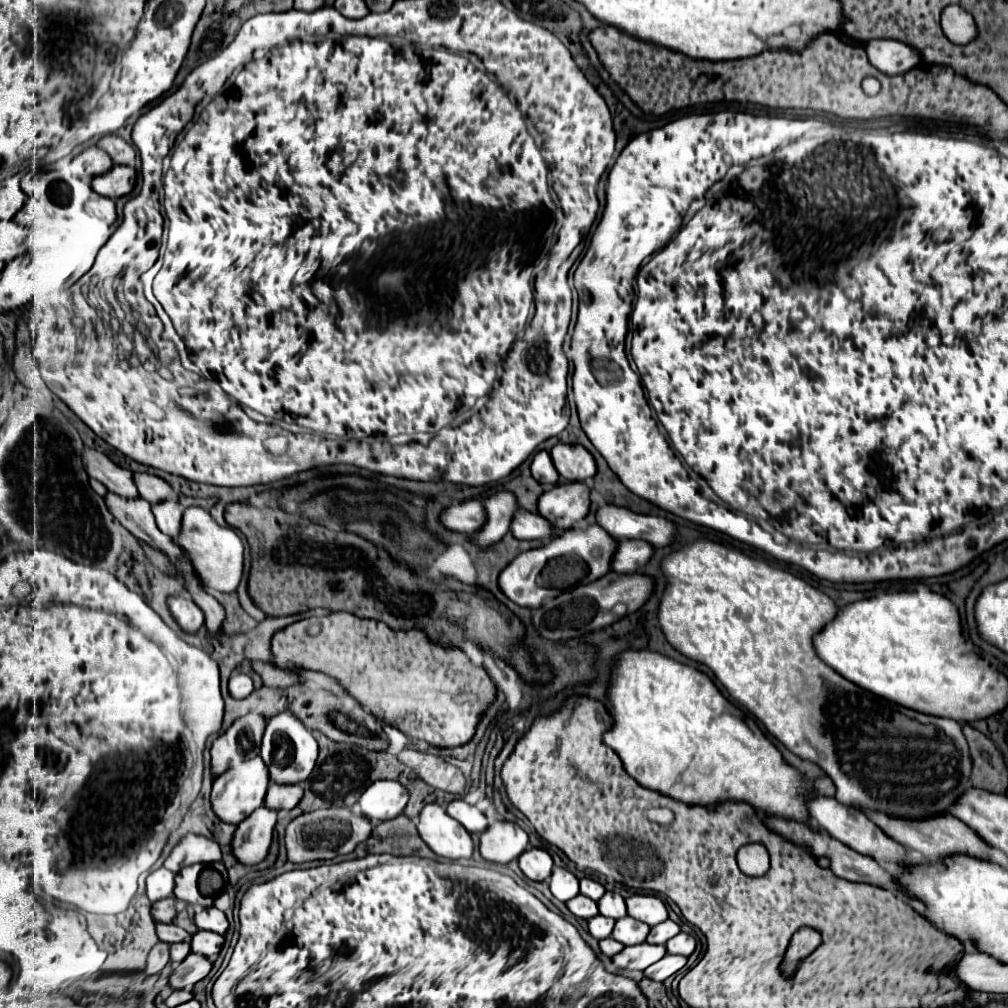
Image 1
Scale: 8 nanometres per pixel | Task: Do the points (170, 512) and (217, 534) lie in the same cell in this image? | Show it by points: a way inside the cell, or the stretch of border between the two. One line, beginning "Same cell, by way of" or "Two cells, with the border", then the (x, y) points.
Two cells, with the border (173, 538), (177, 538), (180, 535), (182, 529), (182, 518), (184, 509)

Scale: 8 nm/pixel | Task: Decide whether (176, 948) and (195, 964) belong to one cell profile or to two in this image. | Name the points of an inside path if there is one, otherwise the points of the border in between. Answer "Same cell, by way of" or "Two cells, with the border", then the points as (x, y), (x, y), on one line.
Two cells, with the border (174, 966), (181, 963), (191, 952)

